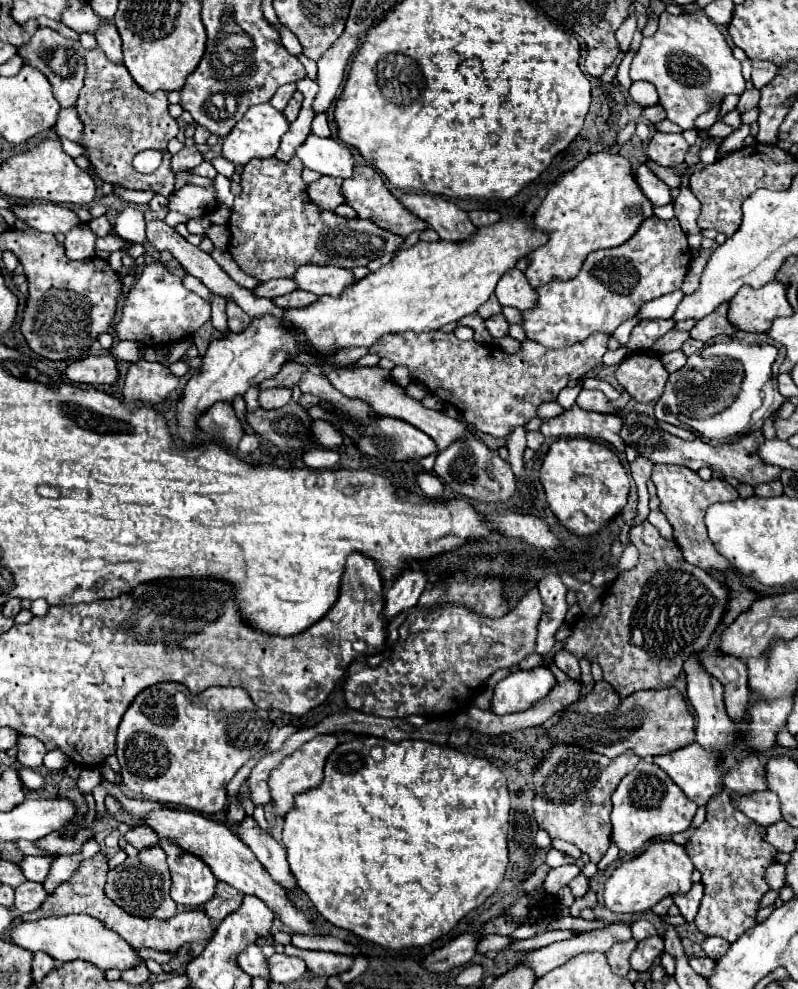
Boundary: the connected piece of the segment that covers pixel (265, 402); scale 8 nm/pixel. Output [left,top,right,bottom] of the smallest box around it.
[260,388,292,410]

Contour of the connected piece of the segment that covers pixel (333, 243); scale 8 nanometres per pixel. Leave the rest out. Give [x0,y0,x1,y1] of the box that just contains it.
[228,156,404,282]

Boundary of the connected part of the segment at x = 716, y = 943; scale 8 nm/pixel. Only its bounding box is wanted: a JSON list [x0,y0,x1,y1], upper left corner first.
[702,938,730,958]

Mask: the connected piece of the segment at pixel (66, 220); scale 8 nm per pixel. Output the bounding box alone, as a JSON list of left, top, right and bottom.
[10,204,84,232]

